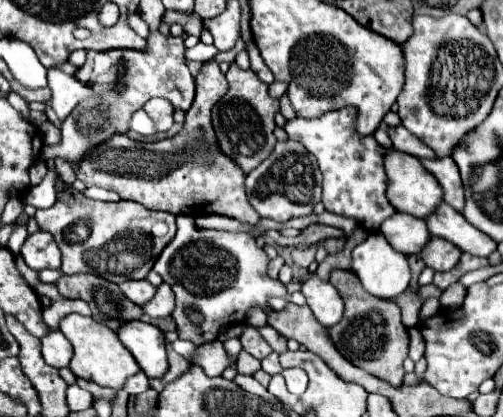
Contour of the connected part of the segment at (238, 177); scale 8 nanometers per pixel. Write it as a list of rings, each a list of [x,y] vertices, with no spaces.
[[[206,61],[194,79],[196,79],[196,99],[194,99],[192,107],[186,111],[186,123],[180,133],[176,133],[174,137],[168,137],[164,141],[156,141],[156,143],[138,143],[126,135],[112,135],[110,139],[106,139],[98,147],[90,149],[82,157],[82,163],[76,167],[76,177],[86,187],[100,185],[104,189],[112,189],[122,199],[142,203],[146,209],[168,211],[174,215],[190,215],[190,217],[216,213],[216,215],[232,217],[236,221],[254,226],[260,216],[250,205],[246,191],[244,191],[246,173],[230,157],[226,157],[220,151],[218,139],[216,139],[216,133],[212,127],[212,119],[210,119],[212,107],[228,91],[228,81],[226,81],[224,73],[218,69],[216,61]]]

